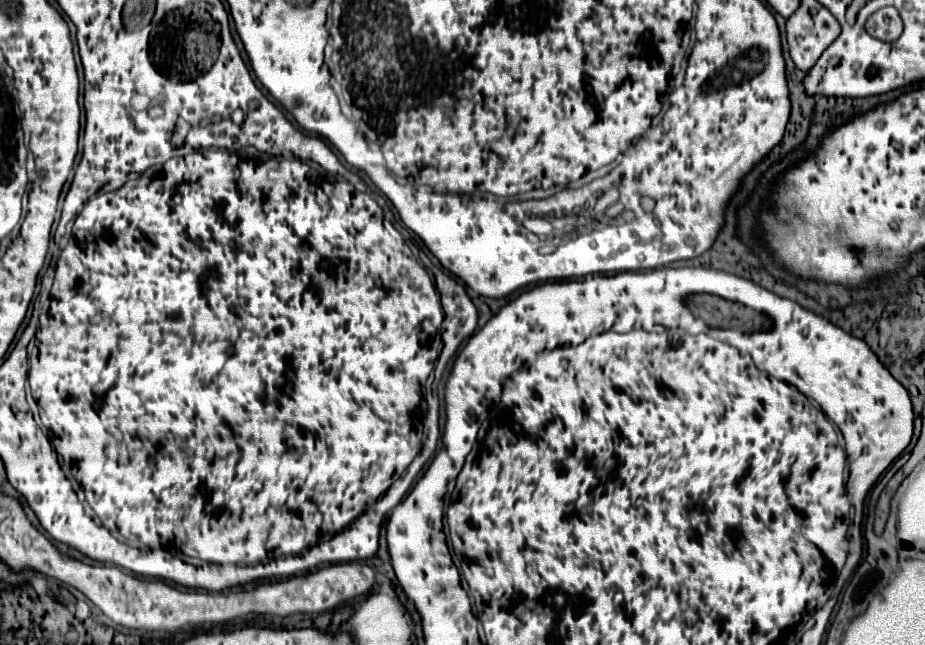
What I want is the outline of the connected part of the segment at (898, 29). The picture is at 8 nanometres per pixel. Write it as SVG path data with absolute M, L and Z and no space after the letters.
M887 6L877 10L874 19L877 20L876 23L873 23L873 14L871 14L871 18L865 24L867 32L874 38L883 40L883 42L895 42L901 36L903 22L895 8Z

